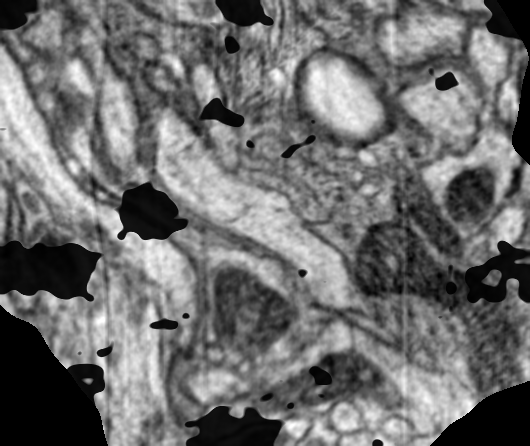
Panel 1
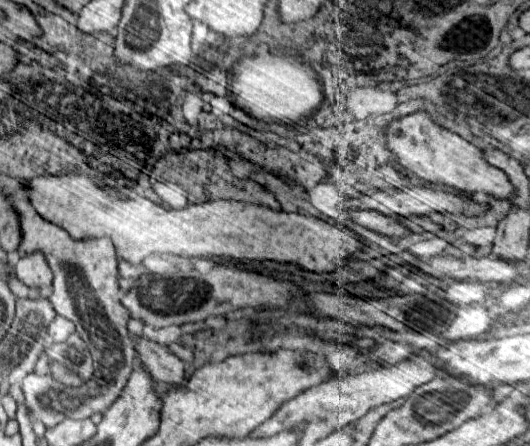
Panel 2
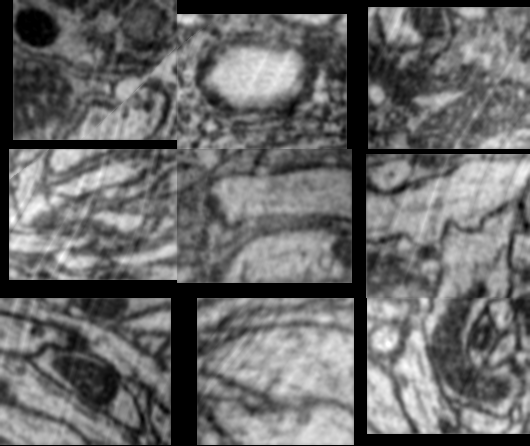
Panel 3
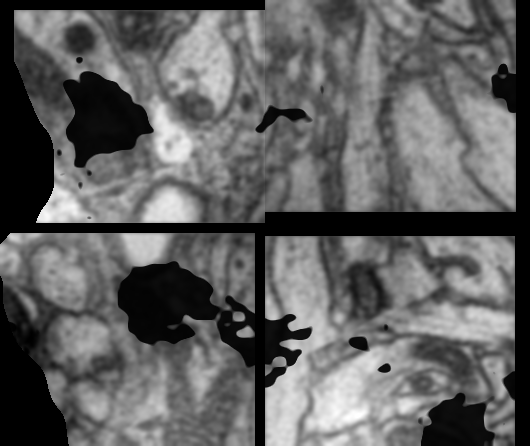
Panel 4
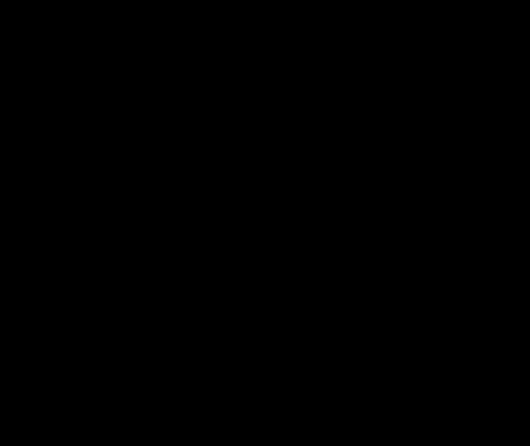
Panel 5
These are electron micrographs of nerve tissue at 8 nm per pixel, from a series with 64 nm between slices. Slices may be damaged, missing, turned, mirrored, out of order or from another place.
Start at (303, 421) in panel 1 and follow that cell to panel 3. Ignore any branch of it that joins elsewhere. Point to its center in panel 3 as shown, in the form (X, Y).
(501, 311)

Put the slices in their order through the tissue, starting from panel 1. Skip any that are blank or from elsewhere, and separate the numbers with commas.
1, 2, 3, 4

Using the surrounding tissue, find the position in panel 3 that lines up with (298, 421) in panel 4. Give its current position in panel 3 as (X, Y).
(484, 213)

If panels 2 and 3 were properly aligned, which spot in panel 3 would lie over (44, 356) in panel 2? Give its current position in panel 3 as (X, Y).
(516, 338)

